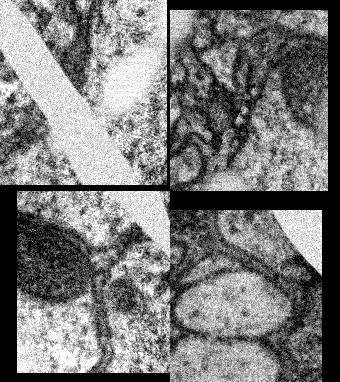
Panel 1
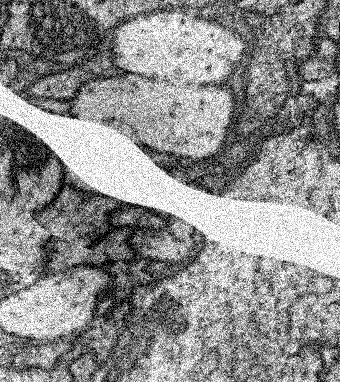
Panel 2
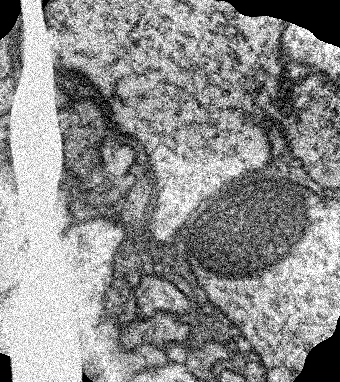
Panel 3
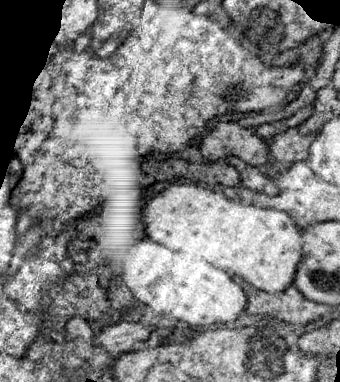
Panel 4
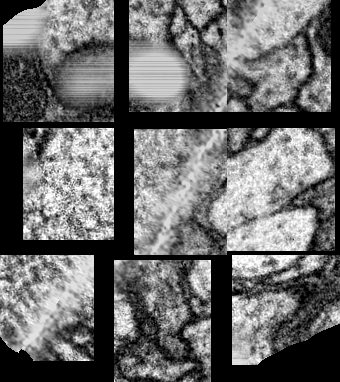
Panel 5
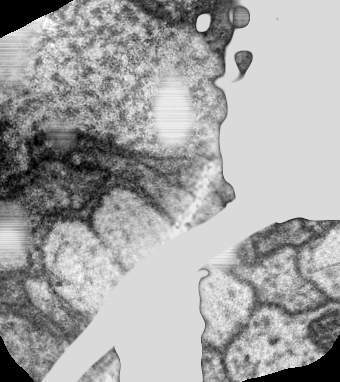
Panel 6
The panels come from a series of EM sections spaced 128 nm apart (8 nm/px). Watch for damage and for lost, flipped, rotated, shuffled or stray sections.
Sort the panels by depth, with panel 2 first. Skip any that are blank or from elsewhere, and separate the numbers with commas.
2, 4, 6, 5, 1, 3

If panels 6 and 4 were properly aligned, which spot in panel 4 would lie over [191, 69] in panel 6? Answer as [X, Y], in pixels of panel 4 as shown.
[173, 58]

